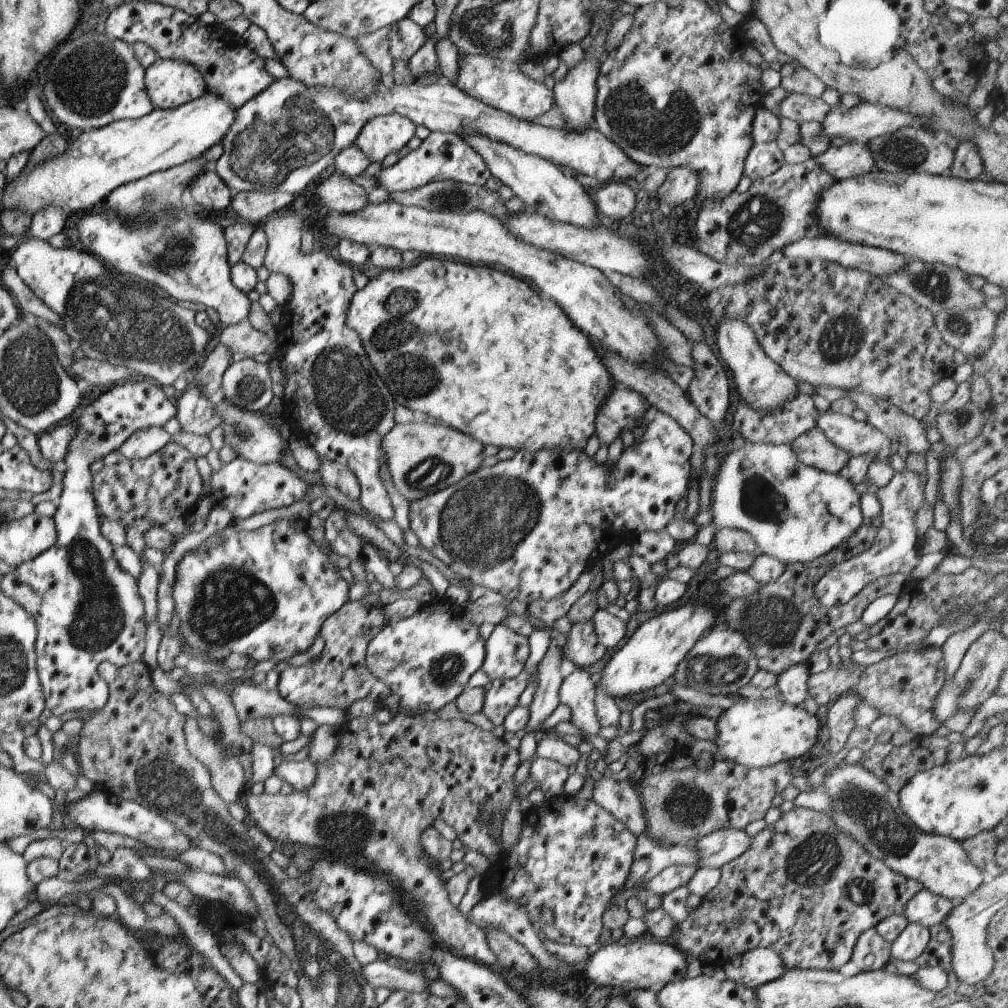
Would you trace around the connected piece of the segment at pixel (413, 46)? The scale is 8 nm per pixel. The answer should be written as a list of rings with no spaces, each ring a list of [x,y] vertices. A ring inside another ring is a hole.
[[[405,17],[390,24],[387,32],[389,54],[395,60],[409,60],[419,50],[425,36],[420,26]]]

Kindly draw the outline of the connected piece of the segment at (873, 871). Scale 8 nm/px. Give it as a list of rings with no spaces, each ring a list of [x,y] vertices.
[[[794,807],[788,812],[781,813],[775,824],[765,826],[755,836],[751,838],[751,844],[745,848],[743,854],[737,858],[726,862],[720,868],[719,882],[713,890],[710,890],[699,903],[695,910],[688,911],[687,917],[683,922],[678,922],[679,938],[674,946],[686,957],[692,956],[699,959],[704,964],[712,964],[715,959],[715,952],[722,963],[727,963],[729,959],[737,954],[757,948],[765,947],[772,949],[781,959],[781,964],[785,970],[800,968],[801,970],[819,969],[826,971],[839,971],[847,969],[847,962],[852,953],[853,945],[861,932],[874,926],[887,916],[892,914],[903,915],[906,902],[922,889],[922,884],[913,879],[908,879],[902,874],[893,872],[885,866],[881,860],[875,860],[864,848],[857,844],[856,840],[851,840],[845,832],[841,832],[835,822],[829,818],[828,813],[809,810],[806,808]]]

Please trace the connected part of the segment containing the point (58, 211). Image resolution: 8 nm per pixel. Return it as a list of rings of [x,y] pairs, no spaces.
[[[45,206],[33,214],[27,236],[48,241],[54,234],[61,233],[69,212],[59,206]]]

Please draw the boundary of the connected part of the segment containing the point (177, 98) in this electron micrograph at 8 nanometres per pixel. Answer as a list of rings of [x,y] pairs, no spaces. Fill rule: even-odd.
[[[155,59],[144,69],[145,92],[153,108],[171,110],[206,91],[201,74],[184,60]]]

